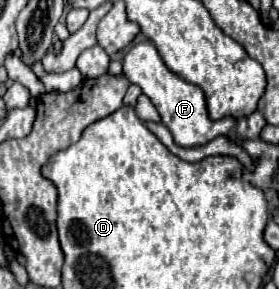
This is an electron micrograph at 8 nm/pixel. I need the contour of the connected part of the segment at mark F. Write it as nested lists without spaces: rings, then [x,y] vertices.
[[[143,41],[139,45],[135,45],[123,59],[123,75],[141,87],[141,91],[153,101],[153,105],[157,107],[163,125],[171,131],[173,139],[177,145],[181,147],[201,147],[207,145],[209,141],[213,141],[219,135],[227,135],[233,127],[235,127],[235,119],[223,117],[219,121],[213,121],[207,113],[207,105],[205,105],[205,95],[201,91],[201,87],[183,81],[179,75],[175,75],[161,59],[161,55],[157,53],[155,45],[151,41]]]

